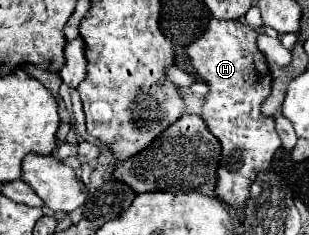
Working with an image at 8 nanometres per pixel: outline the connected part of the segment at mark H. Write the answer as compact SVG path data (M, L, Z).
M209 17L205 33L185 47L185 55L191 59L195 73L211 87L205 95L201 117L223 145L215 193L219 199L237 209L239 219L243 219L241 209L249 199L251 179L257 171L269 167L275 151L281 147L281 139L275 133L275 119L261 113L261 103L271 93L271 73L255 41L257 33L249 25Z

